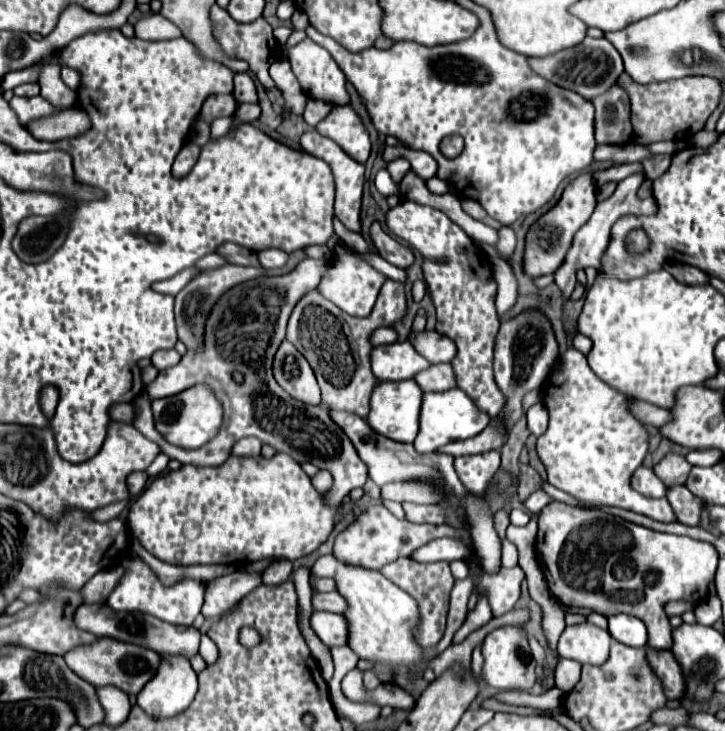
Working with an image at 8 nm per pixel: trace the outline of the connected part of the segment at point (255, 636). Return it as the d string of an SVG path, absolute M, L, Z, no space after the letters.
M245 627L240 631L239 640L246 648L252 648L260 642L260 635L256 629Z

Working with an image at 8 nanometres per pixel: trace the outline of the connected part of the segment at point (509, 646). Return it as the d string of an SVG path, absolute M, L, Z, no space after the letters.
M507 625L499 627L497 631L491 631L483 641L483 671L481 679L493 687L493 689L531 689L537 683L537 661L531 655L531 649L527 645L527 637L519 633L519 627Z

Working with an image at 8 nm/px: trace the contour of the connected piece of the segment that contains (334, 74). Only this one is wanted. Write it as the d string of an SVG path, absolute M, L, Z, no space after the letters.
M307 37L289 49L289 63L307 97L321 99L331 105L347 105L351 101L345 87L345 73L313 39Z

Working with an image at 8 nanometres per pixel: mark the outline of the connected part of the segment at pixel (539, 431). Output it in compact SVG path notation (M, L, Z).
M541 403L527 409L527 427L533 435L543 435L547 429L547 409L543 409Z

